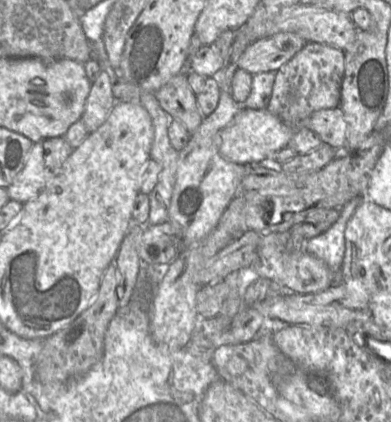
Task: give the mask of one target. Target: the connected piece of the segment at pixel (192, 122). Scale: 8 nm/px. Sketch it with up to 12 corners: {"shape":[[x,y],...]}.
{"shape":[[186,74],[154,94],[190,134],[204,117]]}

